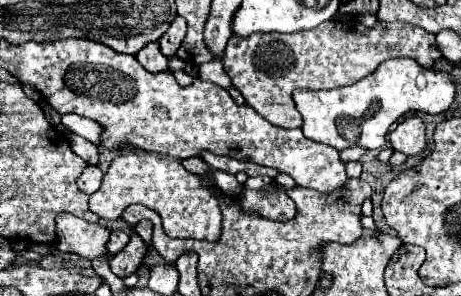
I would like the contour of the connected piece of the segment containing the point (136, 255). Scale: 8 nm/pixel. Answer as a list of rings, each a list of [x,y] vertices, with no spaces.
[[[133,234],[129,244],[111,258],[111,272],[117,274],[119,278],[133,274],[137,270],[137,266],[143,262],[143,258],[147,256],[147,252],[149,252],[149,248],[143,242],[143,238],[139,234]]]

